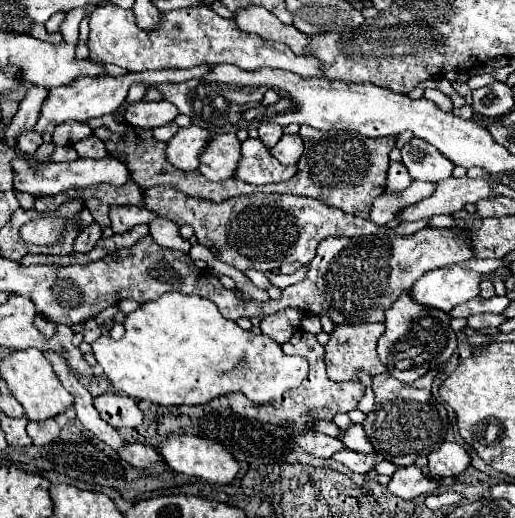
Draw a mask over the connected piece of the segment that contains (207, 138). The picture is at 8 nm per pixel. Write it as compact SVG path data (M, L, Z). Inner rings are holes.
M201 126L179 128L179 132L167 142L167 158L175 168L195 170L199 168L199 158L207 144L211 142L213 132Z

